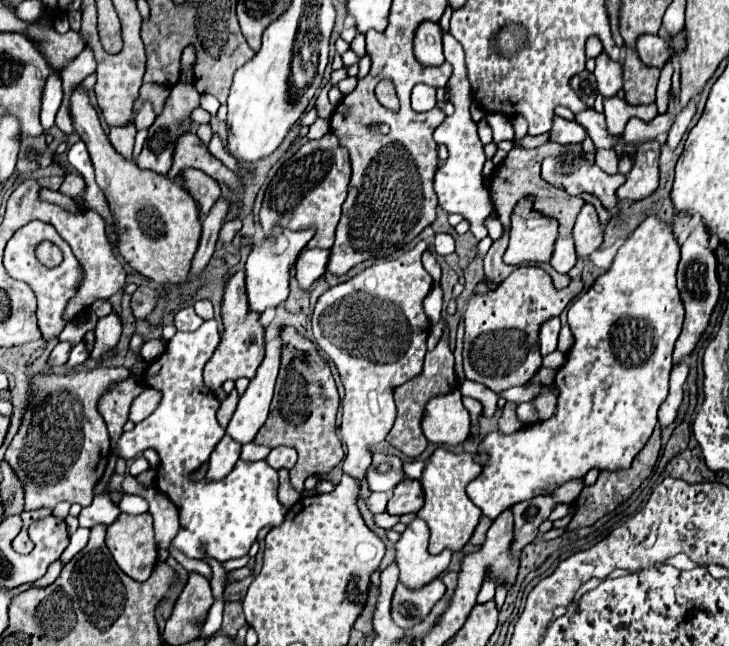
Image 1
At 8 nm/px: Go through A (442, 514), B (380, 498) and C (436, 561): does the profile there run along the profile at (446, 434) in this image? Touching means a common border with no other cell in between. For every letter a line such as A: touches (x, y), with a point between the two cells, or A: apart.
A: touches (447, 446)
B: apart
C: apart

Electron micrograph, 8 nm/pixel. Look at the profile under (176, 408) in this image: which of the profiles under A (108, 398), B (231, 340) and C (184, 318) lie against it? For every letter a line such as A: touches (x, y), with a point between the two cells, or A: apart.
A: touches (117, 442)
B: touches (205, 364)
C: touches (190, 330)

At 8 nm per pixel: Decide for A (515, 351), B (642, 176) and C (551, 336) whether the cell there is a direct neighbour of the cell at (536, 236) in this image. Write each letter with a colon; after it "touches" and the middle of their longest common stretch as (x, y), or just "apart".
A: touches (528, 263)
B: apart
C: apart

